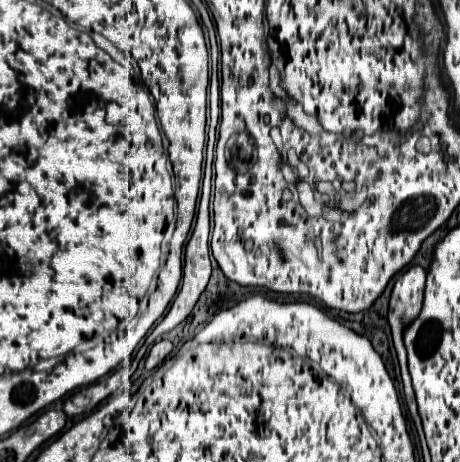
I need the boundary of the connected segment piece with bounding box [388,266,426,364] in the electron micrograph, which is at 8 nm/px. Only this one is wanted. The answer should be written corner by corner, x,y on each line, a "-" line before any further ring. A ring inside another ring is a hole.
410,266
396,278
390,294
388,324
392,330
394,348
402,364
406,356
406,348
402,344
402,324
408,320
414,320
420,312
420,304
424,298
424,276
426,276
426,270
422,266

